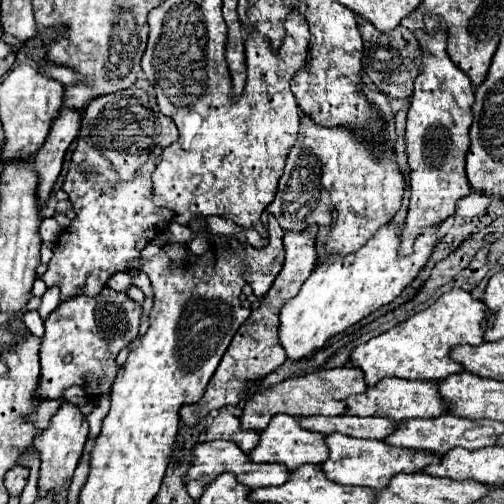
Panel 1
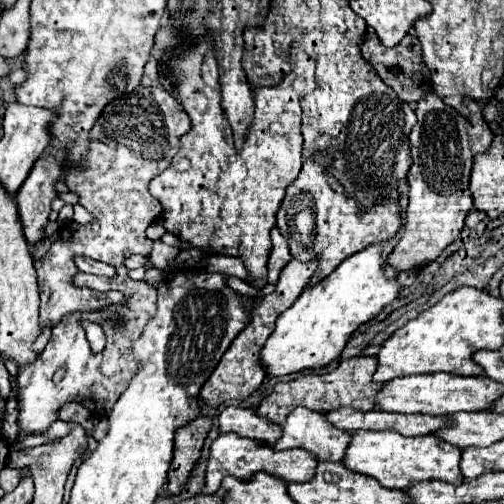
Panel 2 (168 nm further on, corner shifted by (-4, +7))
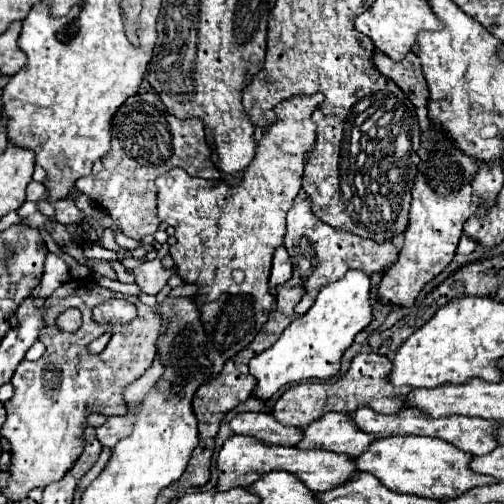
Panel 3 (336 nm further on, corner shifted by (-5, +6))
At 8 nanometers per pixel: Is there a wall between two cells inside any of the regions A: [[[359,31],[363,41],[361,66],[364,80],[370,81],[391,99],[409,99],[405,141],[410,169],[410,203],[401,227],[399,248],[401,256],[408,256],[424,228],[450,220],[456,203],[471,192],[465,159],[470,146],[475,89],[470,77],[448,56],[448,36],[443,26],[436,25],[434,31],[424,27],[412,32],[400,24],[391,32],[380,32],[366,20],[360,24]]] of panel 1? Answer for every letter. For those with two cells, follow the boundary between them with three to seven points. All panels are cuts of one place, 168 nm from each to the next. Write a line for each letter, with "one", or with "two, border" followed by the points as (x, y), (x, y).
A: two, border (414, 31), (420, 50), (413, 61), (417, 74), (412, 82), (409, 98)

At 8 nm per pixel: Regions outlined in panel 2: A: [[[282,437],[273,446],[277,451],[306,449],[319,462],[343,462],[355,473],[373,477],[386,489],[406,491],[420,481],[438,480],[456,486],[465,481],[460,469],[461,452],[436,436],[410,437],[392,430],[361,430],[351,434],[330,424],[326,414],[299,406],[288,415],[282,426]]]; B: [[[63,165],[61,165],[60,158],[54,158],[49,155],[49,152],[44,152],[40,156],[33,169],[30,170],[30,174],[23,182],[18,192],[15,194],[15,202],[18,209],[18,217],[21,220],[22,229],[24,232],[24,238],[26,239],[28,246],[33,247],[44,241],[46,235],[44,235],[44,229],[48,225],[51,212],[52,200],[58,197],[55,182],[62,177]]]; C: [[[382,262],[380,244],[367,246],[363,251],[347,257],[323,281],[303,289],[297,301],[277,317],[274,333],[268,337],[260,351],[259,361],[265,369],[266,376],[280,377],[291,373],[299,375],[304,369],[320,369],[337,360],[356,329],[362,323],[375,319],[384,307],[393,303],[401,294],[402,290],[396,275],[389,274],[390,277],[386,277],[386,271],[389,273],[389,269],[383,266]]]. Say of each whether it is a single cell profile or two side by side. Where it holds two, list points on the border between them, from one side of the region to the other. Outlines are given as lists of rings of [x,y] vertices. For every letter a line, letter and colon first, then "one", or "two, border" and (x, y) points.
A: two, border (351, 434), (349, 444), (345, 448), (342, 458), (343, 461)
B: one
C: one

